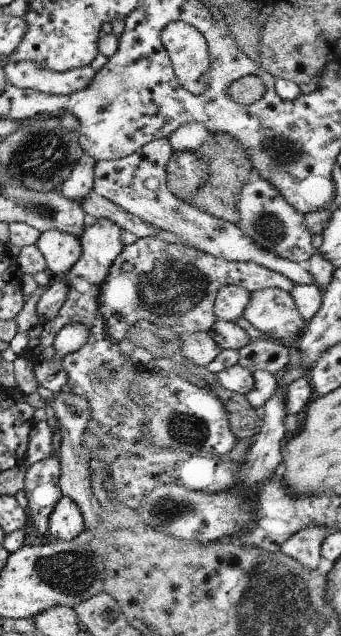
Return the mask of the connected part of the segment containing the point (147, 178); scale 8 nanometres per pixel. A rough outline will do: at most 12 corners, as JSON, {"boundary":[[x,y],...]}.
{"boundary":[[168,138],[93,165],[93,193],[211,257],[255,263],[297,285],[297,262],[166,186]]}

